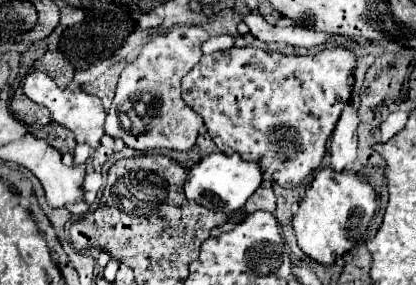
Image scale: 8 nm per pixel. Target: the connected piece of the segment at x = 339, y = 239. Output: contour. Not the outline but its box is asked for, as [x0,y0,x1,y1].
[292,166,376,264]

